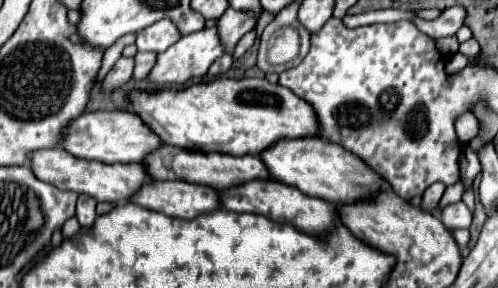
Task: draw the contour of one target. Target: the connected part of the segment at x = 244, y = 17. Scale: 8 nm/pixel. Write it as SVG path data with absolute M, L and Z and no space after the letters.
M229 7L217 21L217 33L219 33L219 41L223 45L223 51L227 55L233 53L237 41L253 27L255 27L255 17L251 17L251 13L239 13Z

